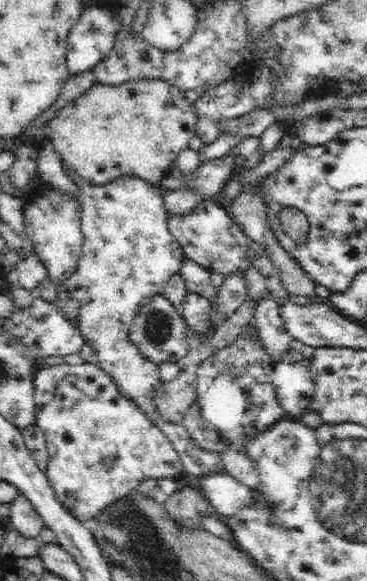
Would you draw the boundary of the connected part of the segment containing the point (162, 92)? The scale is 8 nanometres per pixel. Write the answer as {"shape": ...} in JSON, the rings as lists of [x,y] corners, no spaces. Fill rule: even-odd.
{"shape":[[[139,78],[139,80],[131,80],[129,82],[119,83],[117,86],[110,84],[95,83],[83,96],[75,98],[71,104],[67,104],[65,108],[61,108],[55,118],[47,120],[45,127],[42,129],[42,136],[36,142],[43,142],[43,139],[49,140],[54,146],[55,151],[59,154],[65,169],[77,172],[82,178],[94,186],[105,186],[114,182],[117,178],[123,176],[138,177],[143,181],[153,185],[160,186],[163,178],[166,178],[170,169],[175,165],[177,154],[189,146],[189,141],[196,134],[197,114],[193,104],[190,104],[183,92],[177,88],[170,88],[168,82],[159,80],[158,78]]]}

